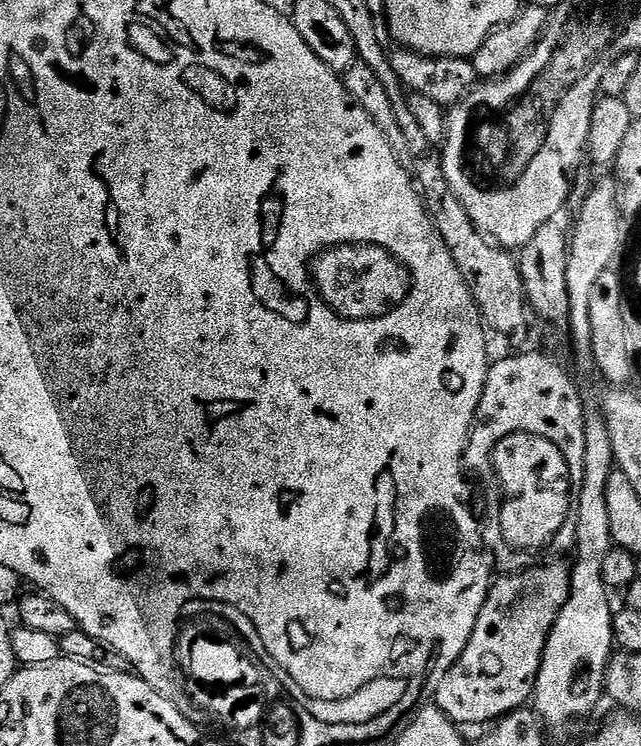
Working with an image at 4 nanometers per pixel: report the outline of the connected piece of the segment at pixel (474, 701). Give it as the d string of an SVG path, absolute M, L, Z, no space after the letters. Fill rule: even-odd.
M537 563L523 571L501 575L488 590L486 602L478 614L478 622L462 654L456 659L446 678L442 678L434 697L435 707L441 708L457 726L484 723L487 725L525 707L533 699L544 647L558 614L566 606L571 585L572 573L567 563Z

